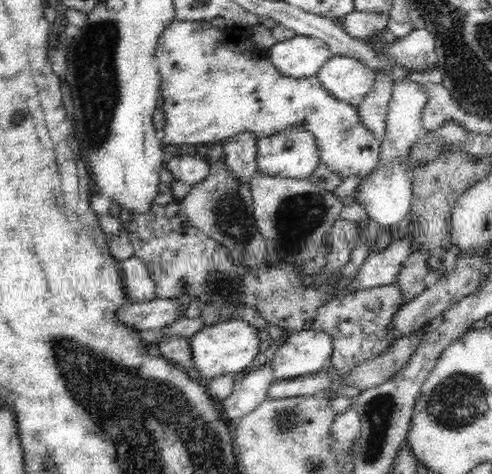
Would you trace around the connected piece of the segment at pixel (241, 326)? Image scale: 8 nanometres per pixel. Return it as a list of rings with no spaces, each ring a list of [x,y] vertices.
[[[240,318],[218,321],[214,325],[204,327],[189,340],[193,367],[198,369],[202,377],[210,379],[220,375],[234,376],[239,371],[246,369],[260,353],[257,329]]]

